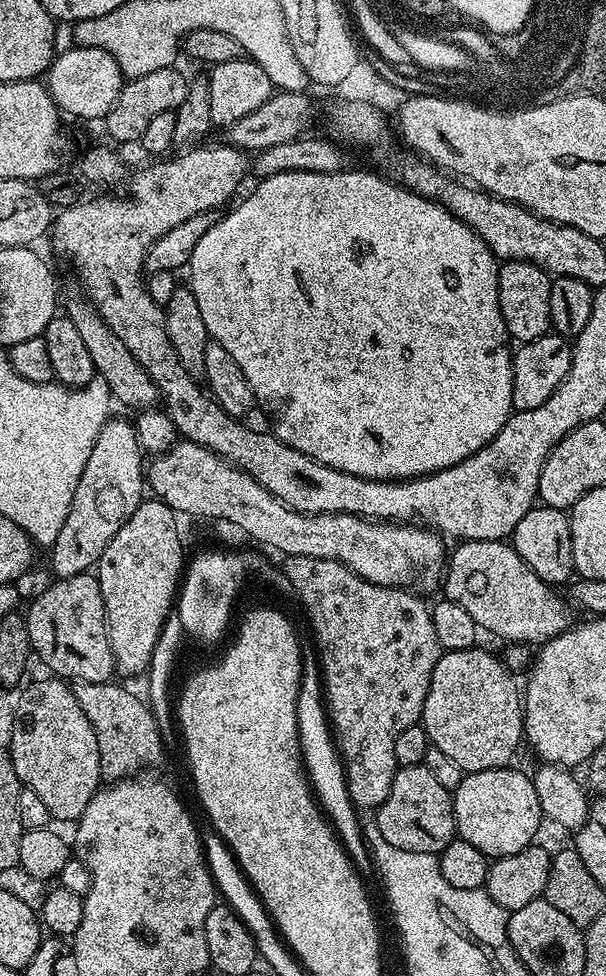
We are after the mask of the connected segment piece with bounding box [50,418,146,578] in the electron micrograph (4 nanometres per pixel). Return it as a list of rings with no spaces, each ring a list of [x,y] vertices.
[[[109,418],[102,426],[94,450],[90,450],[90,458],[86,458],[86,470],[82,470],[82,478],[78,478],[70,514],[66,514],[58,538],[50,545],[53,577],[76,576],[99,564],[110,538],[118,534],[122,522],[126,522],[145,499],[146,474],[143,465],[140,466],[142,453],[136,431],[127,419],[116,419]]]

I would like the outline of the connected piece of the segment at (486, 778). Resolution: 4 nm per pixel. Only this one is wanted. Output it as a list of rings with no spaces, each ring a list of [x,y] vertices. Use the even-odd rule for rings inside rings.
[[[516,766],[467,773],[452,793],[452,809],[457,837],[478,846],[489,858],[518,854],[518,850],[530,847],[542,825],[542,806],[538,806],[531,775],[519,772]]]

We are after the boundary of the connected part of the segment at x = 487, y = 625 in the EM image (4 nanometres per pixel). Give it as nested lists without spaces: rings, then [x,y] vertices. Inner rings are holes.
[[[466,540],[455,545],[442,573],[443,595],[458,602],[474,618],[477,629],[493,632],[504,642],[539,646],[573,627],[574,608],[559,596],[553,585],[547,584],[516,553],[511,543],[502,540]]]

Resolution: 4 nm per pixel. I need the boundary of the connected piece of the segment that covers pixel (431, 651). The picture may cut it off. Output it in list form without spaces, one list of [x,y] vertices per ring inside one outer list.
[[[284,556],[282,562],[295,599],[304,603],[312,632],[316,635],[314,644],[318,649],[322,673],[323,699],[335,745],[344,761],[350,798],[357,809],[375,810],[386,794],[390,794],[390,786],[394,782],[398,767],[394,758],[394,742],[398,742],[398,734],[402,734],[406,726],[421,723],[420,715],[430,690],[430,678],[442,654],[438,634],[434,634],[432,613],[429,605],[424,605],[415,591],[366,582],[366,578],[354,574],[354,570],[342,566],[342,562],[309,556]]]

